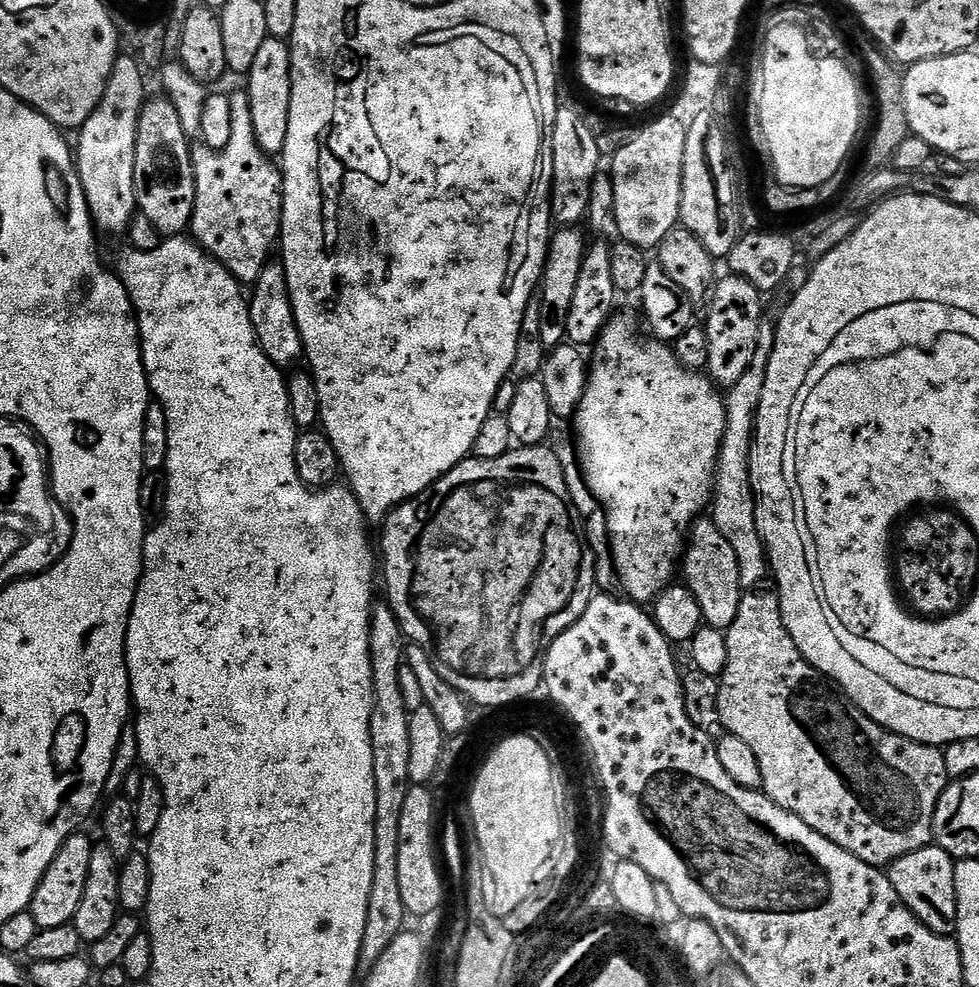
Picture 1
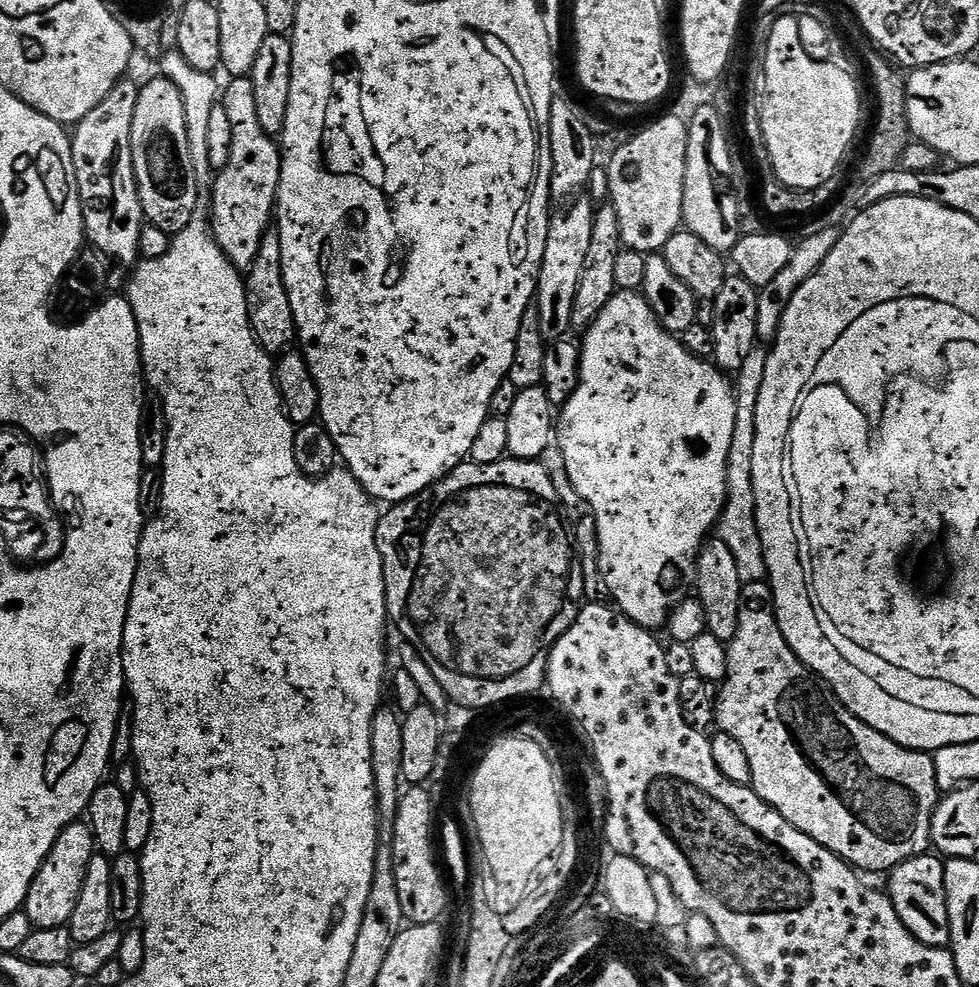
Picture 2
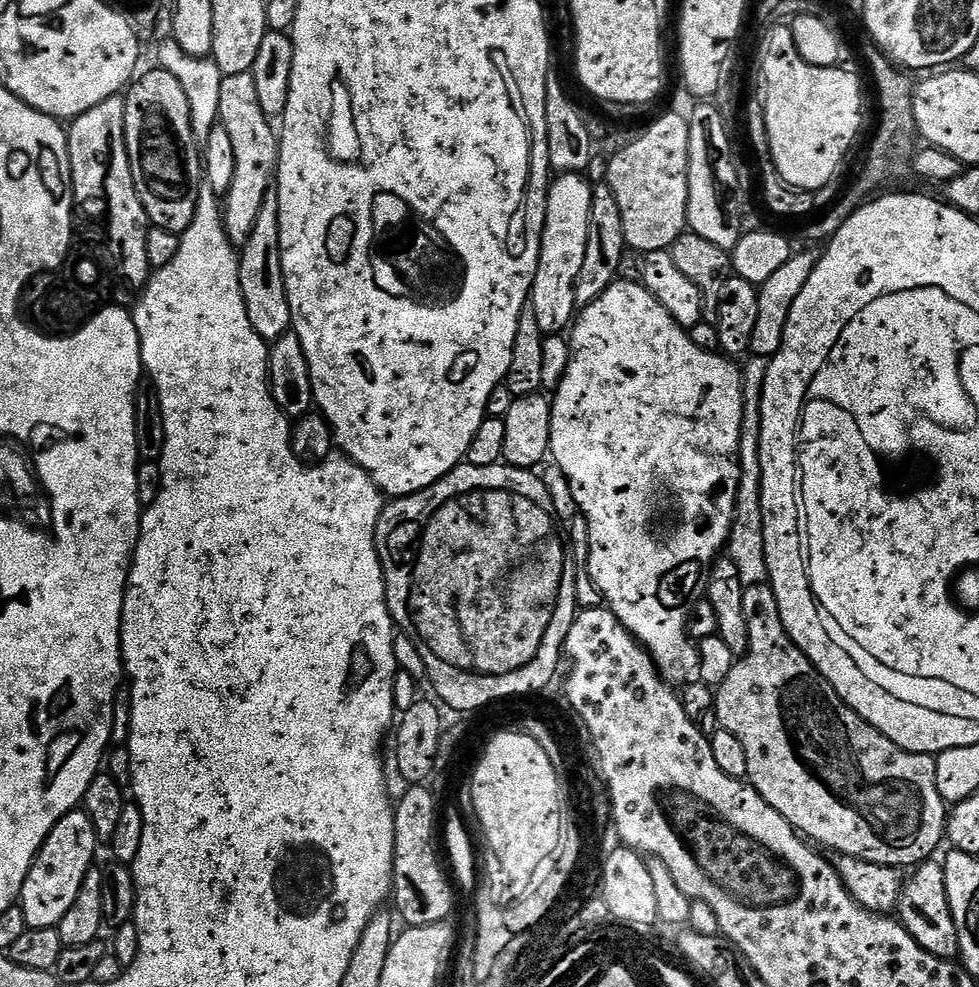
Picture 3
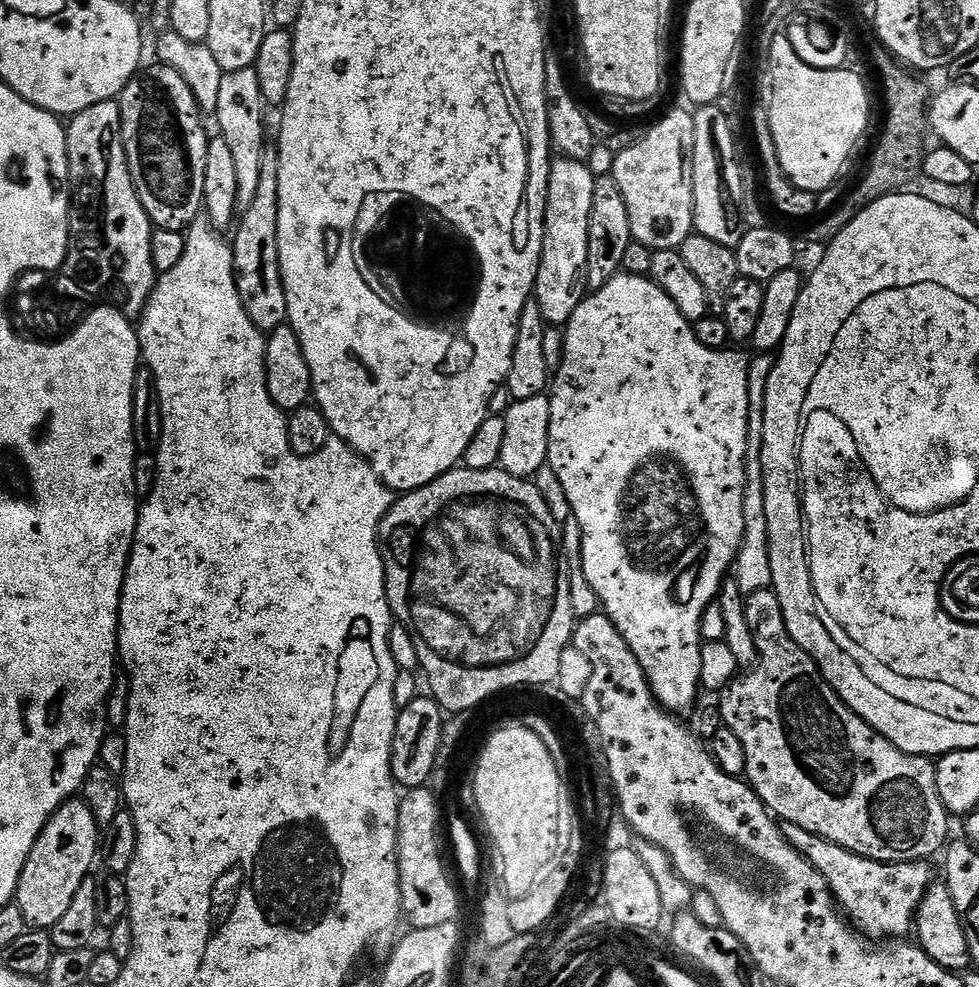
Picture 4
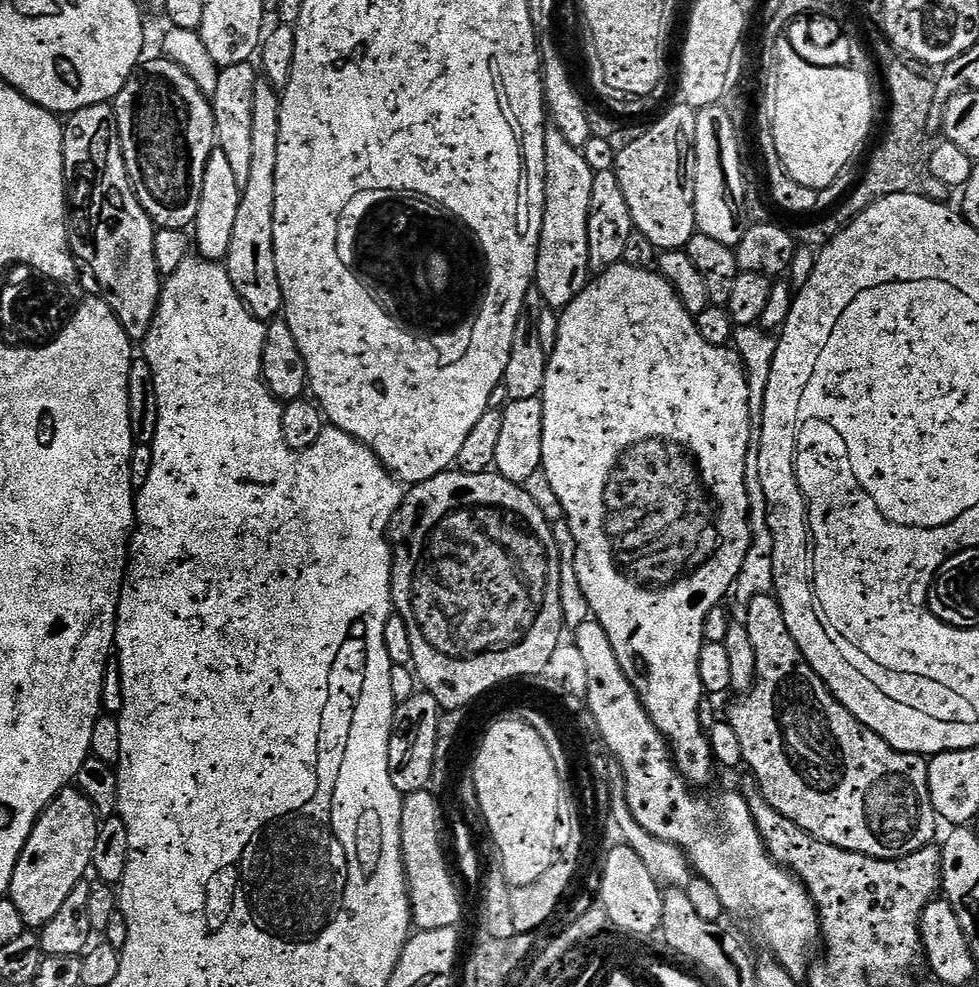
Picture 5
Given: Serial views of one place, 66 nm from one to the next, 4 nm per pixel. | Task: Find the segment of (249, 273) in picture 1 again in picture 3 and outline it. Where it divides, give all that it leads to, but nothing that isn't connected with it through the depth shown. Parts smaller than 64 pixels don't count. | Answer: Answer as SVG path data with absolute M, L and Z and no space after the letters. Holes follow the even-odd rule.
M251 72L230 74L221 82L219 123L234 142L234 182L222 200L224 228L233 244L242 246L258 222L258 212L266 202L266 194L273 191L276 165L280 162L280 141L273 121L258 103L258 89Z

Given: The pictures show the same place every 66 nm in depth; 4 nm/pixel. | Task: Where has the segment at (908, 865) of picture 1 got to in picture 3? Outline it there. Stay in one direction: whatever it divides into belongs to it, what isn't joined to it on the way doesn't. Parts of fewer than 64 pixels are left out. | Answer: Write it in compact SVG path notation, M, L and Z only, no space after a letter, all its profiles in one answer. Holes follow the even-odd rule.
M925 862L915 865L911 869L910 875L904 881L904 893L900 896L898 905L900 923L918 942L918 946L922 950L943 960L955 961L960 955L960 943L946 894L946 874L943 863Z

